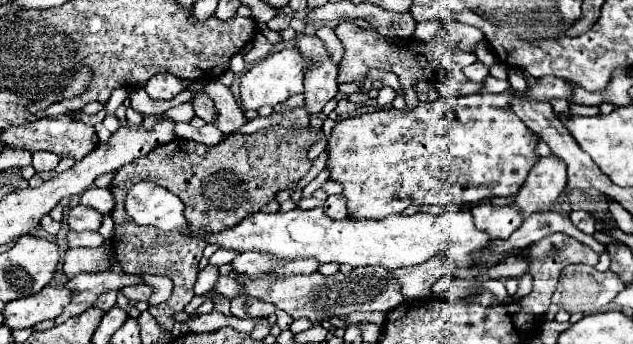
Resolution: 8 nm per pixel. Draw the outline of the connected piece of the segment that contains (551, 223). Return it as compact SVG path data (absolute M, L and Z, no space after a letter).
M542 212L542 214L534 214L532 218L524 220L520 228L514 230L514 234L506 240L496 240L494 244L490 244L488 252L504 252L506 248L526 248L528 244L532 242L538 242L542 240L544 236L548 234L554 234L554 232L564 232L564 234L570 234L574 236L576 240L580 240L582 244L586 242L586 246L590 246L594 252L602 254L604 252L604 244L596 242L592 236L586 236L584 232L580 232L578 228L572 226L572 222L568 220L568 216L564 218L562 214L558 212Z

